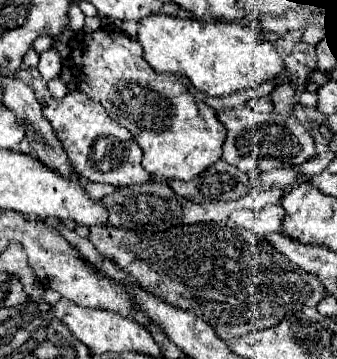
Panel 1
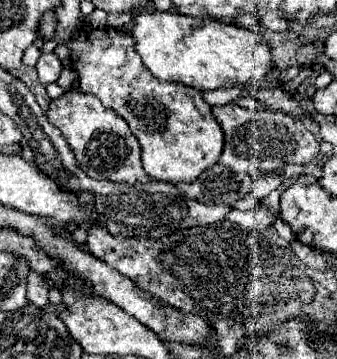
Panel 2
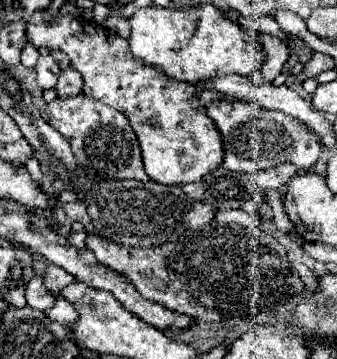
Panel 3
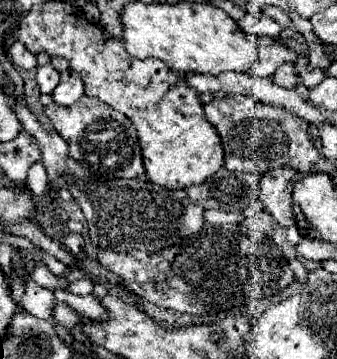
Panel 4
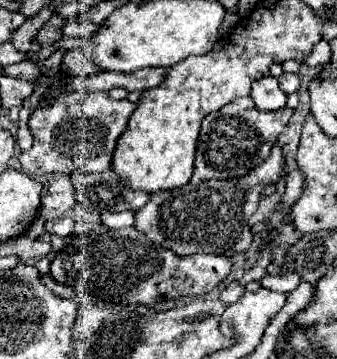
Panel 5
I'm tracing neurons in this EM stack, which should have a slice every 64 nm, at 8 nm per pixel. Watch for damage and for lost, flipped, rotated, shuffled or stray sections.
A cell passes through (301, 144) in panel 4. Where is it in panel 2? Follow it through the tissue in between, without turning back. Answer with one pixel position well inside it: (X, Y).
(260, 142)

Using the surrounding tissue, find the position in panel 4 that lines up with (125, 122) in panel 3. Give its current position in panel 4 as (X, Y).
(125, 122)

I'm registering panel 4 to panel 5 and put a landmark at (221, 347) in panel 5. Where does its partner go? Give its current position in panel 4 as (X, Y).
(115, 347)

